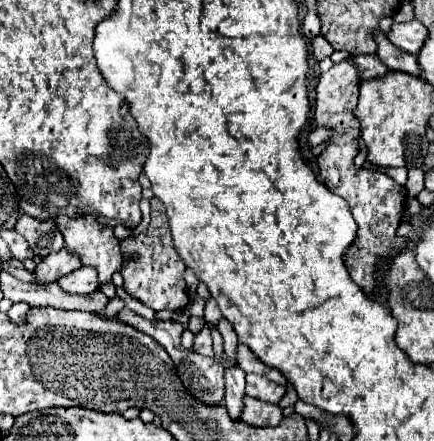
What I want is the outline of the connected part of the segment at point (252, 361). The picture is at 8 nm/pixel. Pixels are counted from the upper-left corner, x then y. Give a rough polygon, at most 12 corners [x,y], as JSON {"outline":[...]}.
{"outline":[[238,344],[236,364],[248,374],[286,384],[274,368],[264,366],[248,346]]}

